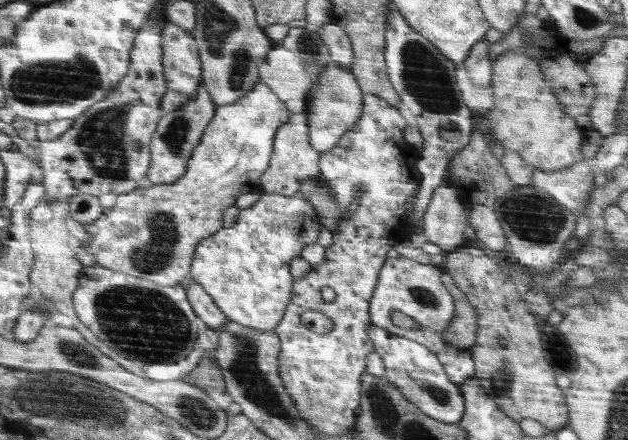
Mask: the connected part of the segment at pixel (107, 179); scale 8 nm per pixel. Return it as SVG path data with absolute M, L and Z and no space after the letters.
M149 22L140 30L137 46L132 52L132 69L129 76L112 90L112 93L100 103L91 106L87 113L75 119L71 130L57 137L53 142L41 144L43 152L44 185L48 190L48 198L57 205L69 202L74 196L94 194L117 194L120 197L137 190L139 182L148 176L152 165L154 134L159 128L161 119L166 115L162 109L164 96L170 91L168 76L164 65L163 29L155 22Z

